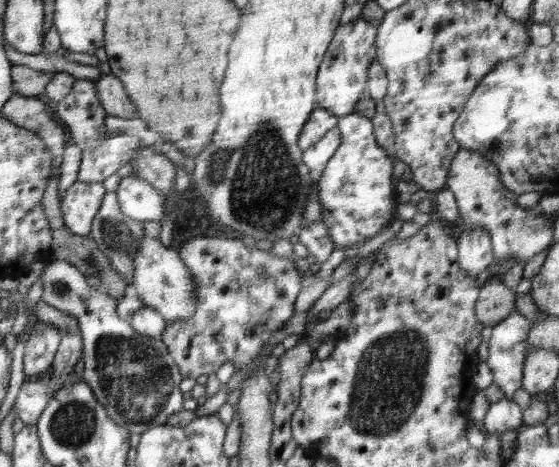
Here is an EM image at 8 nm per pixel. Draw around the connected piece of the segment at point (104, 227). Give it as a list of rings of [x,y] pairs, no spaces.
[[[116,191],[105,192],[99,212],[93,218],[93,225],[89,232],[88,239],[95,240],[97,247],[101,253],[105,254],[105,259],[111,262],[111,266],[128,281],[128,286],[132,284],[132,278],[135,276],[133,271],[133,256],[139,250],[139,240],[145,236],[143,222],[131,219],[127,215],[123,215],[117,201]]]

